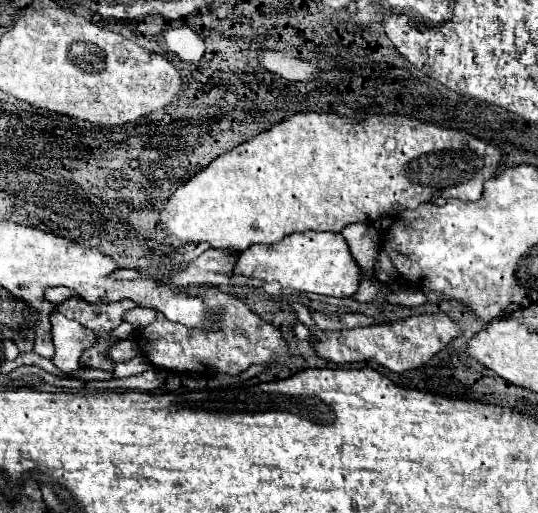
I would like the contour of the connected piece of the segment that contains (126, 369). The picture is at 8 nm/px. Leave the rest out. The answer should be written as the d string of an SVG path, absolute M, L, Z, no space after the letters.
M138 355L128 362L116 363L113 375L115 378L129 377L146 371L150 366L149 361L143 355Z

